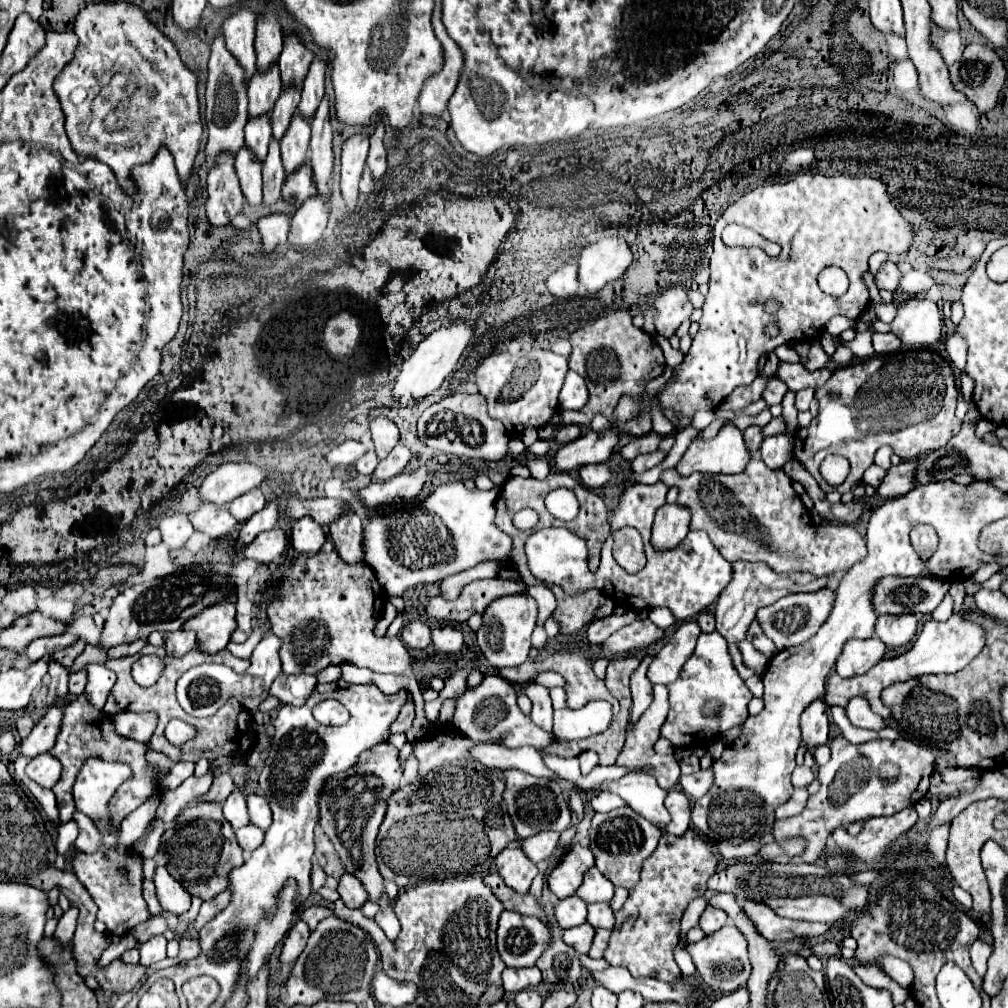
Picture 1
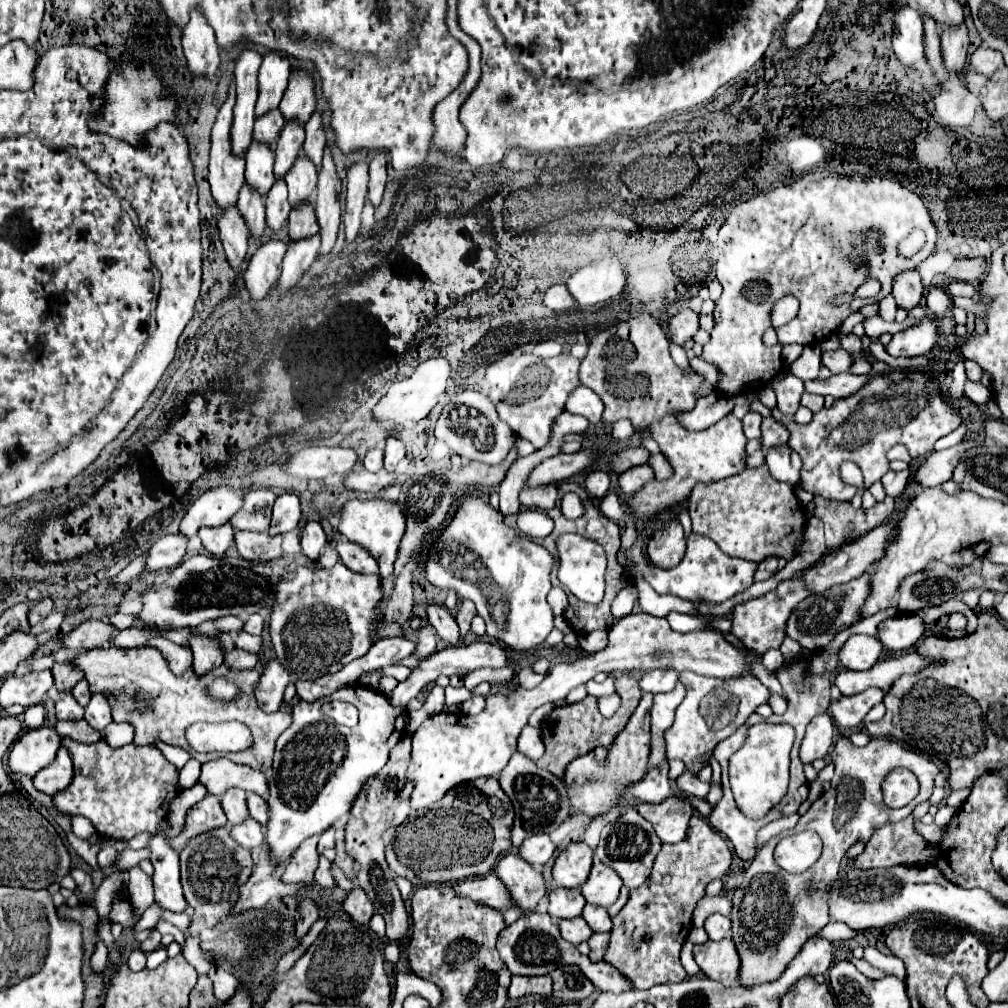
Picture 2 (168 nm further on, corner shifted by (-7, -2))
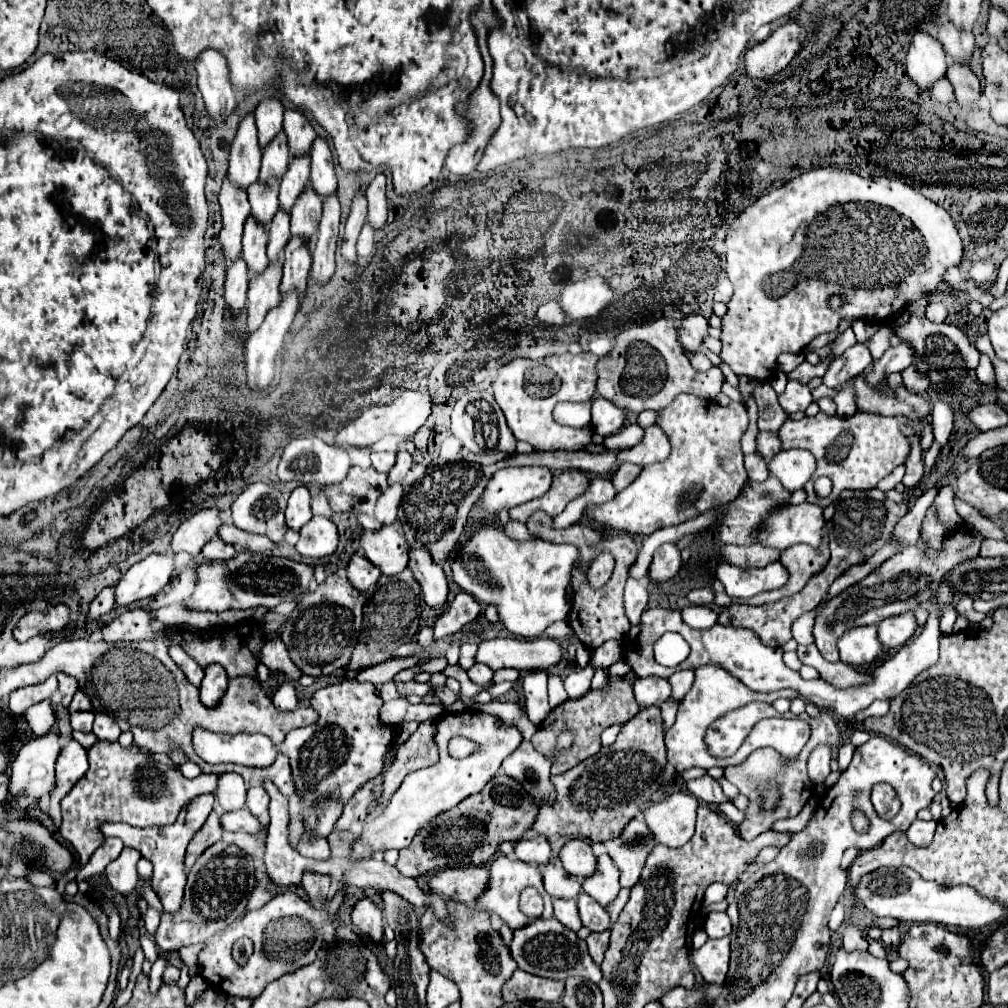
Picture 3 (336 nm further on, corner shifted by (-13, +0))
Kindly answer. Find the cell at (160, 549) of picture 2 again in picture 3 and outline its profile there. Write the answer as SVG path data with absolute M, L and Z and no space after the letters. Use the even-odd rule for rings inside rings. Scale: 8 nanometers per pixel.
M150 554L134 564L114 586L114 610L128 608L140 598L156 596L168 582L174 570L172 554Z

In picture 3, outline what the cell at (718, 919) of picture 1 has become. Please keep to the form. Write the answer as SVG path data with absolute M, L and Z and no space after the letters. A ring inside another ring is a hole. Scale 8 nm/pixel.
M712 912L706 916L704 922L704 932L708 934L708 938L722 938L728 936L732 932L732 924L726 912Z

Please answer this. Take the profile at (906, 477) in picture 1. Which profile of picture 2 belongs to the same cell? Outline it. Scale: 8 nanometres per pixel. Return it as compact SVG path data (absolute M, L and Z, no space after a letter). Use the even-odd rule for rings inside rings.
M964 440L962 444L942 450L942 452L932 452L928 454L928 458L920 464L920 468L914 472L914 482L922 488L934 488L934 486L942 486L944 482L948 482L952 478L952 470L956 466L956 462L960 460L960 456L964 454L964 450L972 448L972 446L980 446L984 442L976 442L976 440Z

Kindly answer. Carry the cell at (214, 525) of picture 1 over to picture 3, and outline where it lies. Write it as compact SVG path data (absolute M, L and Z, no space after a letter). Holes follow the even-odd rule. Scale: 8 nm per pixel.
M214 538L202 548L202 556L208 562L224 562L224 560L230 560L236 556L236 548L232 544L230 546L222 544L222 540Z

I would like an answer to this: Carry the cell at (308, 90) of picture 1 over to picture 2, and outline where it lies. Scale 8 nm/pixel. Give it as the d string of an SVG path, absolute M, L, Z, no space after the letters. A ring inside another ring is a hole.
M314 110L304 128L306 128L304 152L306 152L306 156L312 158L312 162L320 168L322 152L324 152L324 146L326 146L326 132L324 132L324 124L322 124L322 112Z

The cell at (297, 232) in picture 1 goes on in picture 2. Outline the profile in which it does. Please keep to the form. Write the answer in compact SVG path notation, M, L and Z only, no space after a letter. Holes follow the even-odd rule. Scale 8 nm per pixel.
M320 234L302 238L302 240L294 240L288 244L284 262L282 262L282 276L278 282L278 288L272 294L272 300L276 302L288 288L296 286L298 280L302 278L302 274L308 270L308 266L316 260L320 250Z

